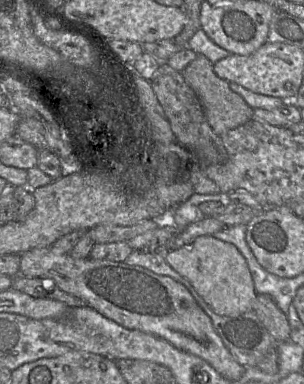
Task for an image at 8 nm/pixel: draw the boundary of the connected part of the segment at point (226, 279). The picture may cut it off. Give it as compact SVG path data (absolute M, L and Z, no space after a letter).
M203 235L190 244L170 251L165 260L190 282L216 314L231 317L253 311L257 295L253 279L245 258L233 244Z

